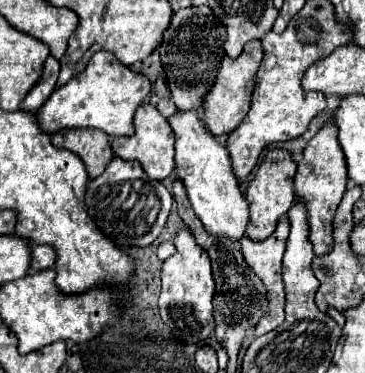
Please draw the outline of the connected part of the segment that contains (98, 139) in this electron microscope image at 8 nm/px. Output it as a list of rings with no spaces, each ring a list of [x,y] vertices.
[[[86,128],[86,130],[60,130],[52,136],[54,146],[72,150],[86,164],[86,172],[90,178],[96,178],[104,172],[106,164],[114,156],[110,150],[110,140],[102,130]]]

